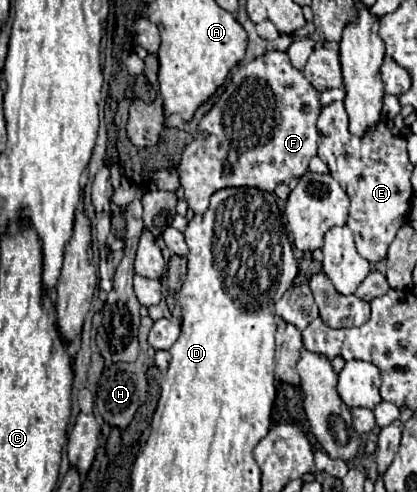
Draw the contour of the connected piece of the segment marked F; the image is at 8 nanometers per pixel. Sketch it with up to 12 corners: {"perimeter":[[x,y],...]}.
{"perimeter":[[272,51],[232,69],[178,163],[188,207],[316,155],[318,93]]}

